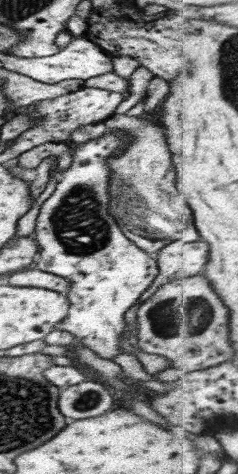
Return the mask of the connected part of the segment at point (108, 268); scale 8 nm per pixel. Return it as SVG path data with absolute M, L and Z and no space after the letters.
M106 131L103 136L86 143L74 143L70 146L71 162L66 170L57 172L55 166L52 175L58 178L54 191L44 200L35 219L32 232L33 240L38 246L39 258L35 269L66 278L70 285L62 292L70 302L71 310L66 317L58 321L56 330L70 332L78 344L88 348L102 360L112 360L114 356L124 354L120 349L120 336L124 332L124 312L152 283L157 273L157 264L151 256L137 248L132 241L122 235L118 226L108 215L108 159L118 154L124 147L126 138L122 132Z

